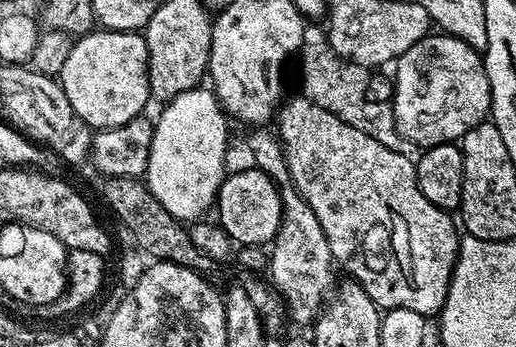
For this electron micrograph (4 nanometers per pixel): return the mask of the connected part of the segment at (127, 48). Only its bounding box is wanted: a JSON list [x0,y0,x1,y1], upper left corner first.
[57,29,151,129]

